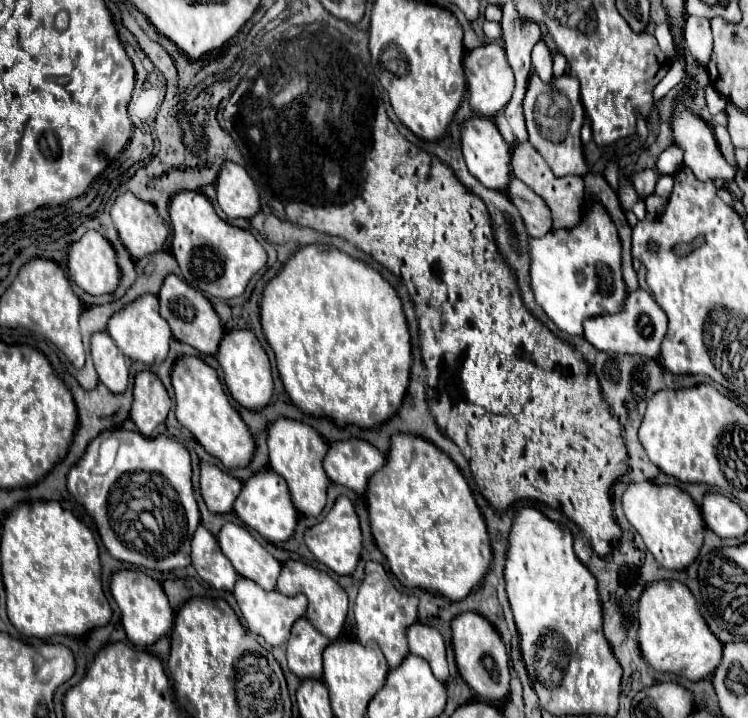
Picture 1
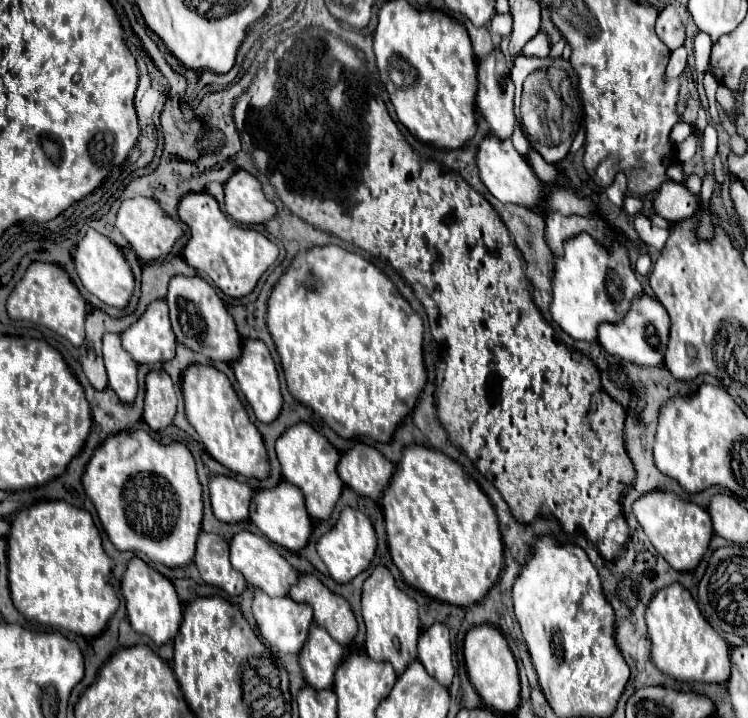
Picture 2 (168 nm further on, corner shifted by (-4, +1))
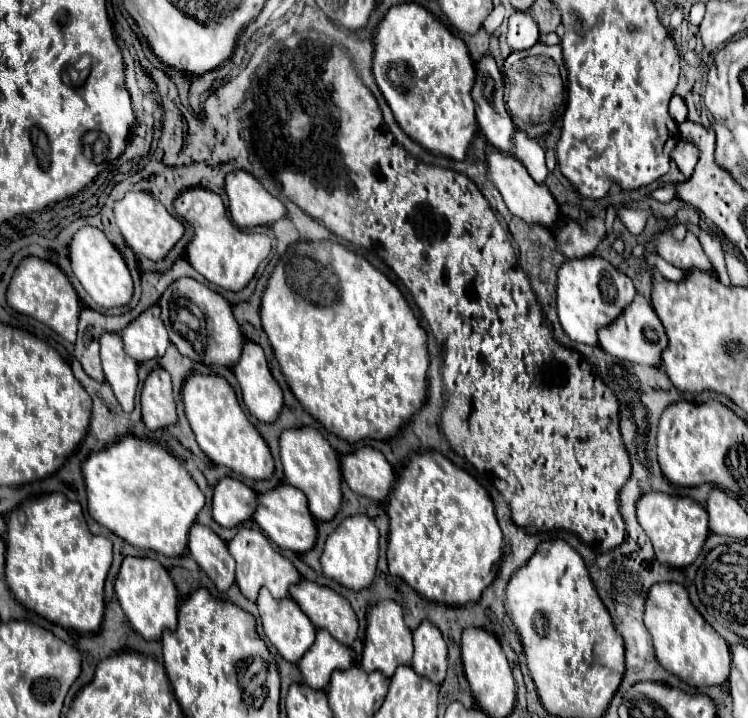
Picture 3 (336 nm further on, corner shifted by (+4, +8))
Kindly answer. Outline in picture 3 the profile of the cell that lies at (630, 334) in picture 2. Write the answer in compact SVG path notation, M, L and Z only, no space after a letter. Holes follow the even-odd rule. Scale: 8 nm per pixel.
M637 294L633 304L621 314L621 318L617 318L617 322L613 326L599 330L599 346L605 352L609 352L621 360L629 360L633 364L661 366L661 352L667 348L667 334L665 334L661 320L655 314L655 310L651 308L651 304L641 294Z

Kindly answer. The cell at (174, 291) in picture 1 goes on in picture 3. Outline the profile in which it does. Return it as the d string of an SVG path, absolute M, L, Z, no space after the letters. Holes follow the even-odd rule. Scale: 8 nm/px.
M179 278L179 280L175 280L175 282L169 286L169 290L165 290L165 294L163 294L161 300L159 300L159 306L161 306L161 310L163 310L161 318L171 318L171 302L175 302L175 300L179 300L179 298L183 298L183 300L187 298L189 302L193 302L193 304L197 304L197 306L201 308L201 312L205 314L205 328L207 328L209 340L207 340L205 352L195 352L193 346L191 346L191 342L189 342L185 336L181 336L181 334L177 334L177 332L173 330L173 332L169 332L169 340L175 344L175 348L177 348L183 356L187 356L187 358L191 358L191 360L197 360L197 362L203 362L205 366L219 364L219 366L233 368L233 366L237 364L239 356L241 356L241 350L243 350L243 342L245 342L245 340L243 340L243 334L241 334L241 330L239 330L239 326L237 326L237 322L235 322L235 318L233 318L231 304L229 304L219 292L209 290L209 288L207 288L205 284L201 284L201 282L197 282L197 280L193 280L193 278Z

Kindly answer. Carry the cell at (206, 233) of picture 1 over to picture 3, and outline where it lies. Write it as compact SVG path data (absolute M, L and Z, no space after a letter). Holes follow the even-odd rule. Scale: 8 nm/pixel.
M189 188L179 194L179 198L175 200L175 210L195 230L195 238L187 246L187 260L191 262L191 266L215 286L231 292L243 290L255 276L257 266L269 256L271 238L267 234L239 230L229 220L221 196L205 188Z

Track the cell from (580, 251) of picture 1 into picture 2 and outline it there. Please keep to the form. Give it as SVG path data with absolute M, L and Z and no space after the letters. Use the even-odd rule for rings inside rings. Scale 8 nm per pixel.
M589 233L565 241L565 255L553 257L551 275L551 317L573 339L595 341L599 323L619 321L635 295L641 295L641 283L629 261L625 247L613 243L609 249L593 239Z

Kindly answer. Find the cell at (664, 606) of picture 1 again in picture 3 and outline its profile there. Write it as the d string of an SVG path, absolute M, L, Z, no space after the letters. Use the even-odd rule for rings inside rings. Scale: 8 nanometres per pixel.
M659 582L649 590L645 626L653 638L653 648L661 666L689 686L719 686L729 678L731 656L727 640L705 622L681 584Z

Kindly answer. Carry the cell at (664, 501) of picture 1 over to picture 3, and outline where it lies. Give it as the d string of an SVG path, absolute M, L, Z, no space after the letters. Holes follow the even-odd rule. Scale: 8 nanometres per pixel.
M649 492L637 502L637 520L645 534L651 538L655 556L673 568L685 568L693 564L709 536L707 510L687 496L667 496L661 492Z

